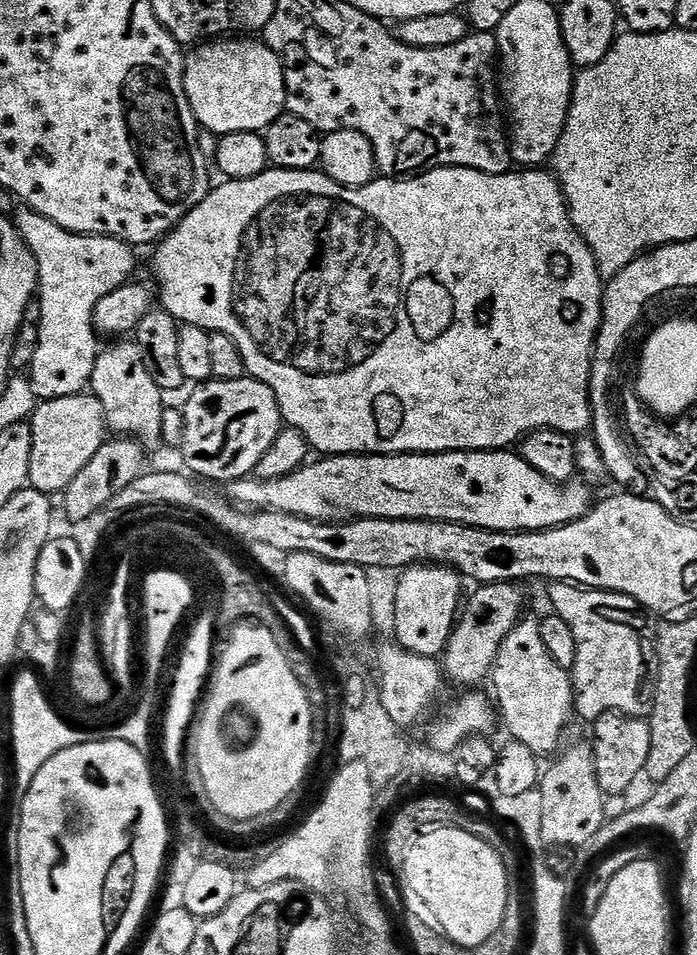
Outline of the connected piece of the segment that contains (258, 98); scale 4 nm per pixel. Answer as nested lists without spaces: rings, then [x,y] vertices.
[[[217,38],[193,47],[184,62],[184,89],[197,125],[216,133],[217,137],[231,132],[263,133],[278,117],[285,115],[288,102],[282,62],[267,44],[256,38]]]

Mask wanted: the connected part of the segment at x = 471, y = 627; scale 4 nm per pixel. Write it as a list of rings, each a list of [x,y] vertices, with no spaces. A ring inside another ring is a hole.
[[[507,580],[497,584],[481,584],[473,587],[469,596],[467,593],[452,636],[444,647],[442,672],[447,679],[449,676],[456,684],[468,684],[464,686],[476,686],[479,680],[489,679],[502,642],[525,615],[524,588],[523,583]]]

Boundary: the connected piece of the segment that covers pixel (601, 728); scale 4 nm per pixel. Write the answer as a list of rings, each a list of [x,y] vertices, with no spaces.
[[[607,712],[591,721],[592,757],[598,786],[605,797],[620,796],[639,776],[645,775],[644,767],[650,758],[651,723],[639,716],[624,716],[621,712]]]

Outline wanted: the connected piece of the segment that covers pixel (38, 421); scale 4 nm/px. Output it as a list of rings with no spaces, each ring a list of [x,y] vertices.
[[[91,394],[41,400],[32,411],[30,423],[32,441],[28,483],[39,492],[62,494],[82,471],[82,466],[86,466],[86,462],[90,462],[104,445],[106,425],[102,402]]]

